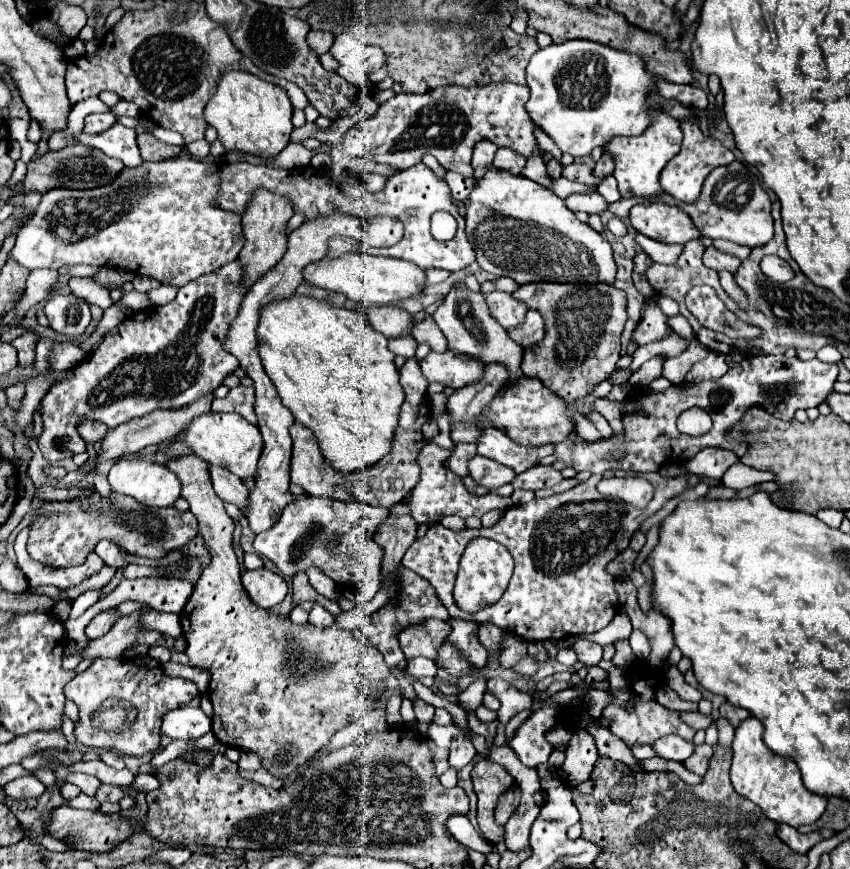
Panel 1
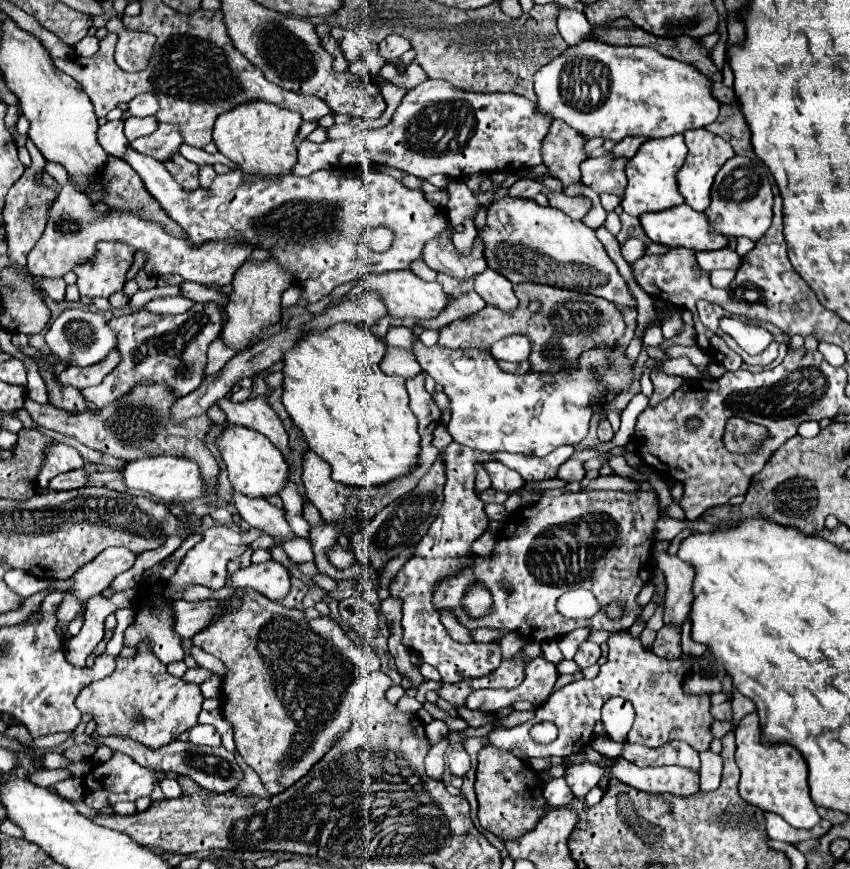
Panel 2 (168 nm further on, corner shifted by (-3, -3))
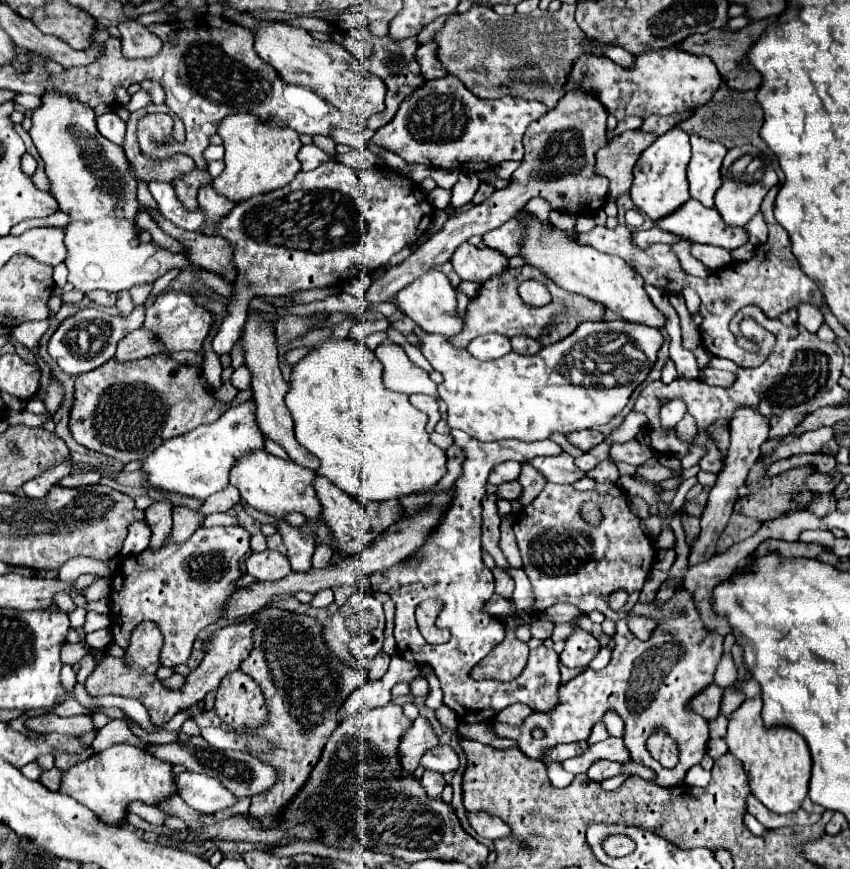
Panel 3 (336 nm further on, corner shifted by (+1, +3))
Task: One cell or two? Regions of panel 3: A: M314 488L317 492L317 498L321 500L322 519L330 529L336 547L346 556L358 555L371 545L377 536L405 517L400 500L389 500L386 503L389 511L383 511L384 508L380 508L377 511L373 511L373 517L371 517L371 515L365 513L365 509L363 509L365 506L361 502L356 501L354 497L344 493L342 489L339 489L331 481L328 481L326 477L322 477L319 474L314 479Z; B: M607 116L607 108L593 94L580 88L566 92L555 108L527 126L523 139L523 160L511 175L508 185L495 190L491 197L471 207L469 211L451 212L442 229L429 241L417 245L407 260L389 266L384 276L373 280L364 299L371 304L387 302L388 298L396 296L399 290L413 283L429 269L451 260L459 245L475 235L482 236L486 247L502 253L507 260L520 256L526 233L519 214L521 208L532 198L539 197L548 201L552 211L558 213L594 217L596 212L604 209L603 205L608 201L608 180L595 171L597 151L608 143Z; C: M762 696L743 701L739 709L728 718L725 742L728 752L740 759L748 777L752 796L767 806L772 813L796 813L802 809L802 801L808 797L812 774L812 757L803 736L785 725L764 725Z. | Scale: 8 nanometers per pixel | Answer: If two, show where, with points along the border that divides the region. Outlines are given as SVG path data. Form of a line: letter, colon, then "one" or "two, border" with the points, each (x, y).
A: one
B: two, border (518, 217), (510, 218), (498, 226), (487, 230), (482, 236)
C: one

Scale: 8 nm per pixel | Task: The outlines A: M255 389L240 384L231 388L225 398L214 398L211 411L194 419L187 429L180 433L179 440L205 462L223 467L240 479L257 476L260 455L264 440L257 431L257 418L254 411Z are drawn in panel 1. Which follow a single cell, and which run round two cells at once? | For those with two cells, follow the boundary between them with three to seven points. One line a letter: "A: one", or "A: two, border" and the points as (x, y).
A: two, border (210, 411), (235, 412), (256, 425)

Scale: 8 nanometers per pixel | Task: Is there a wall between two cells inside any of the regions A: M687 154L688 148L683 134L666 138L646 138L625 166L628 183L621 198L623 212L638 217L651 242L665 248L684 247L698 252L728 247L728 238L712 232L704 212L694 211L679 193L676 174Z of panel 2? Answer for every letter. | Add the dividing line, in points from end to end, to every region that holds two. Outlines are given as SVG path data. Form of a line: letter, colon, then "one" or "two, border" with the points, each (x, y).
A: two, border (683, 202), (660, 211), (647, 211), (638, 217)

